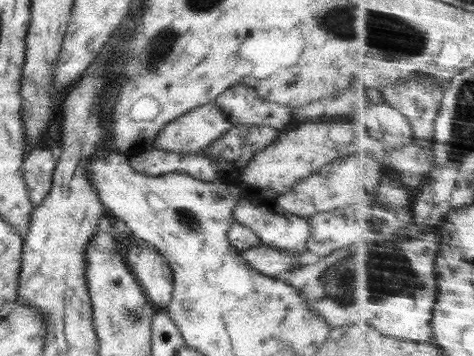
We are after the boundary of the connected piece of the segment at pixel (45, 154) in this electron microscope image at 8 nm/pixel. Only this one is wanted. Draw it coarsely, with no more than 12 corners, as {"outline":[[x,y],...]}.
{"outline":[[38,147],[22,174],[34,206],[50,192],[56,158]]}

